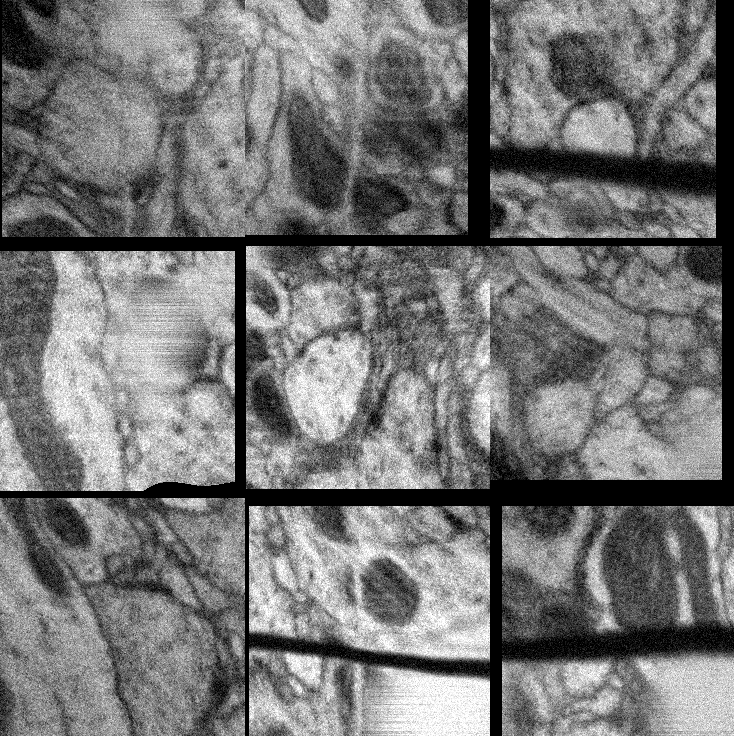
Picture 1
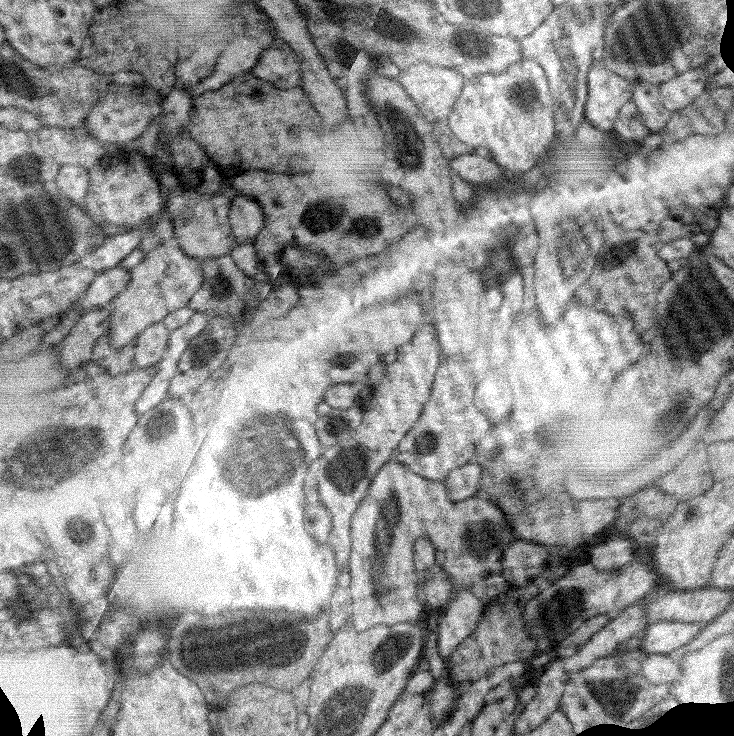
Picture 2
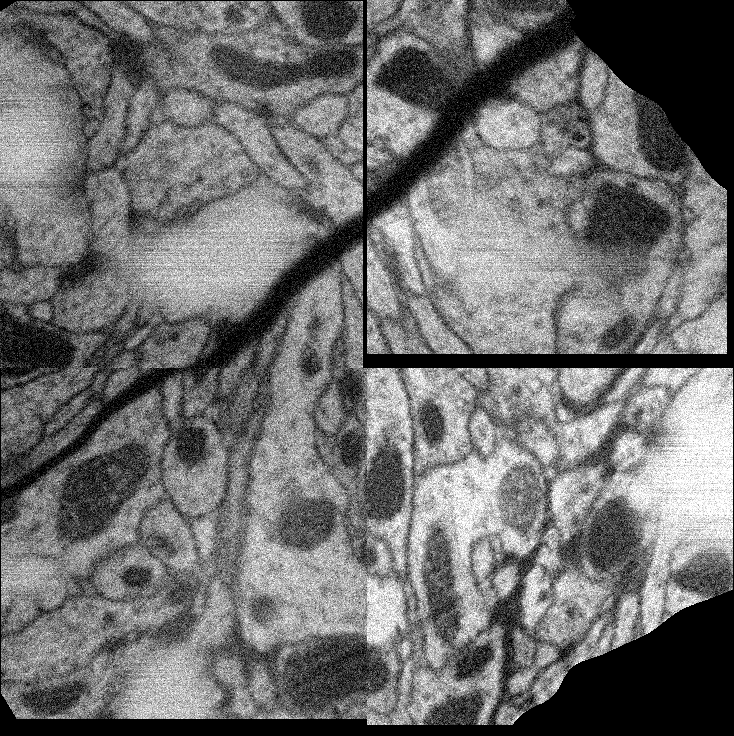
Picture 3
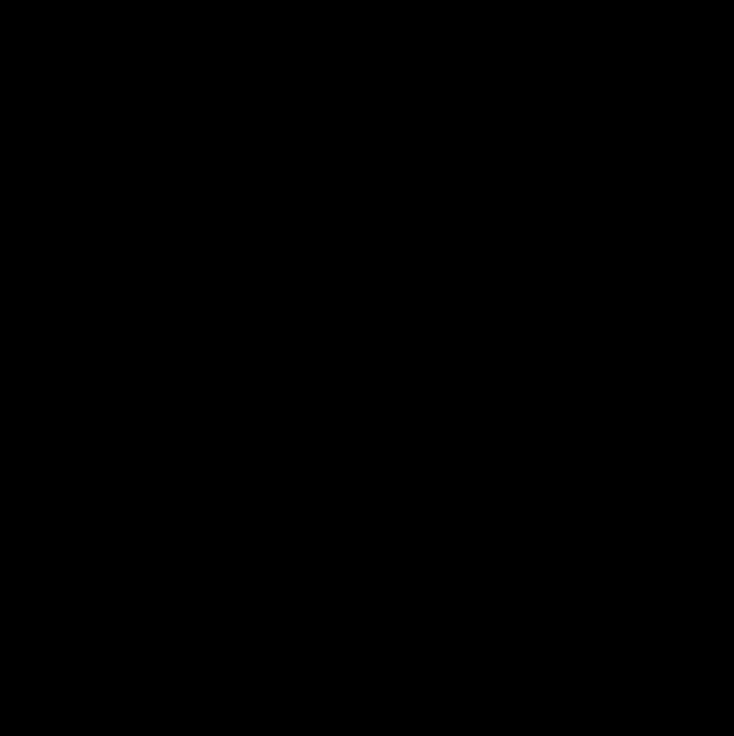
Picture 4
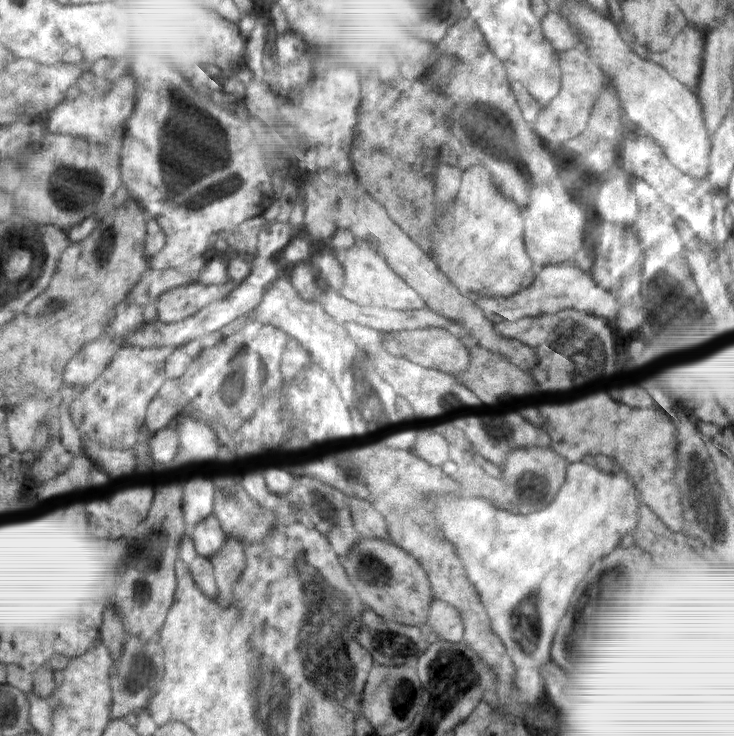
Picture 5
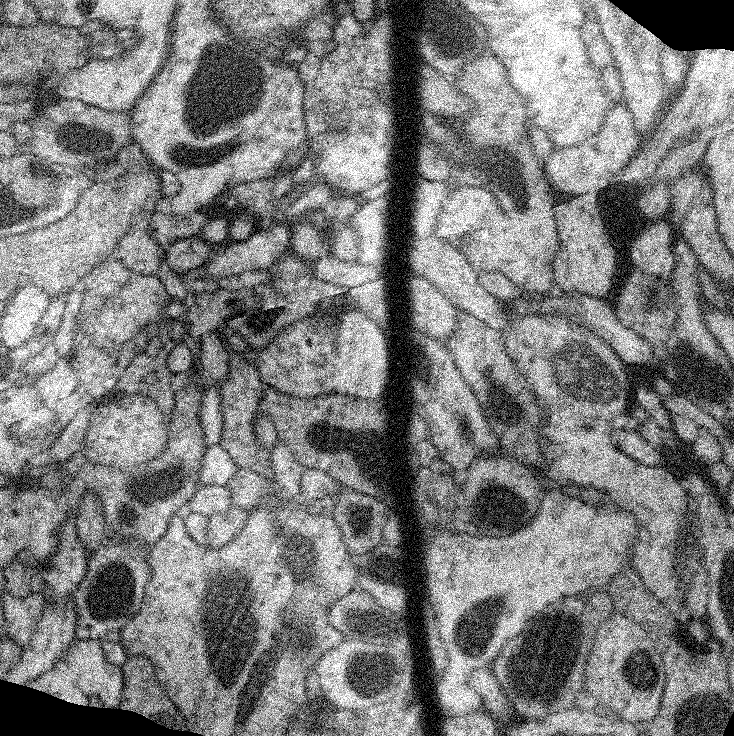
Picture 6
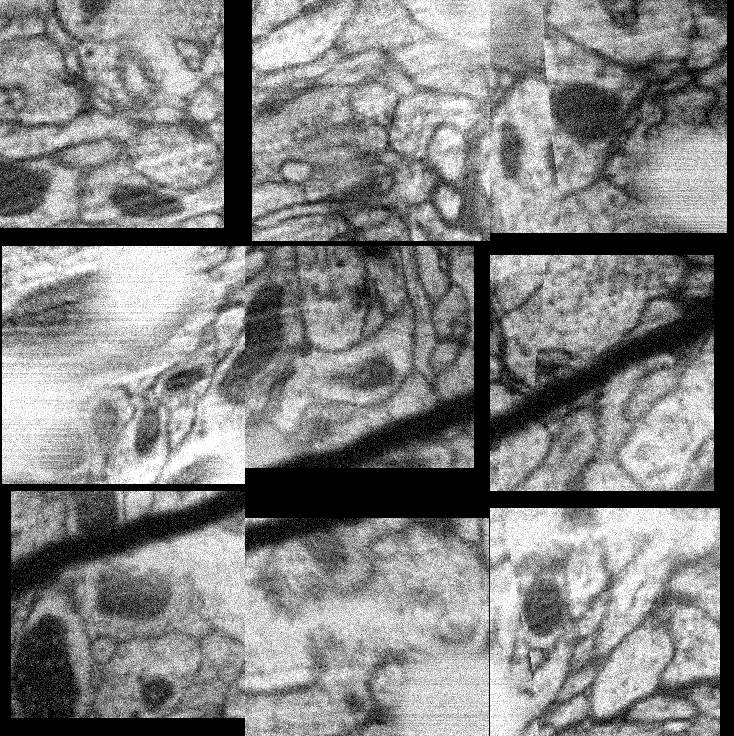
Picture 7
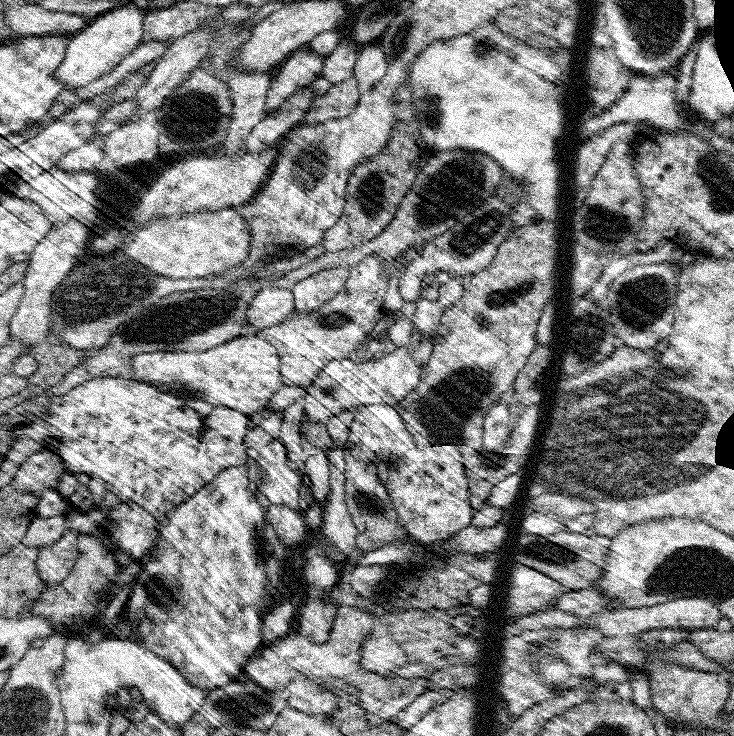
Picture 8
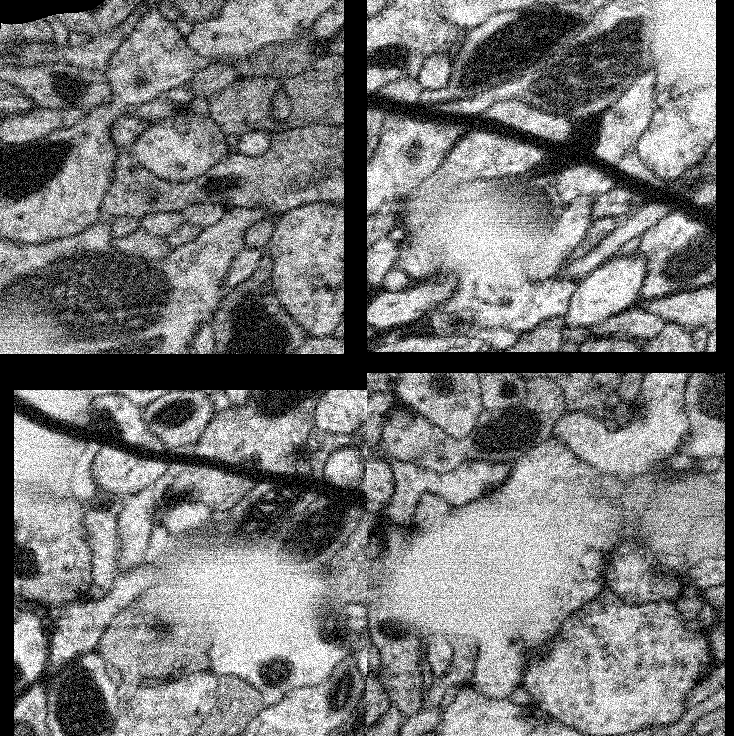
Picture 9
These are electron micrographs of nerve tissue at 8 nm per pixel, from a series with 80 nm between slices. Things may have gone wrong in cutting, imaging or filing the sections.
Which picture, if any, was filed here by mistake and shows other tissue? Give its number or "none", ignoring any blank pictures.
1

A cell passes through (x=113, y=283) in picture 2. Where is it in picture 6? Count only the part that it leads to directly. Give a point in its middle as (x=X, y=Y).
(x=218, y=466)

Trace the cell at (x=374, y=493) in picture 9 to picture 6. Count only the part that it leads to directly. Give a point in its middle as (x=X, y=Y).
(x=106, y=279)

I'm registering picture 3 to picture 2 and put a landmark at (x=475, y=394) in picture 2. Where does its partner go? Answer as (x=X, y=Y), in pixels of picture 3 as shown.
(x=419, y=336)

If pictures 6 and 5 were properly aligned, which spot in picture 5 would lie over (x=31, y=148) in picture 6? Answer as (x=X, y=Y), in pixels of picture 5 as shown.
(x=22, y=207)

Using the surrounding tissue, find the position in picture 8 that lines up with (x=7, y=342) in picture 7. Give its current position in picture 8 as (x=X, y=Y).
(x=688, y=413)

